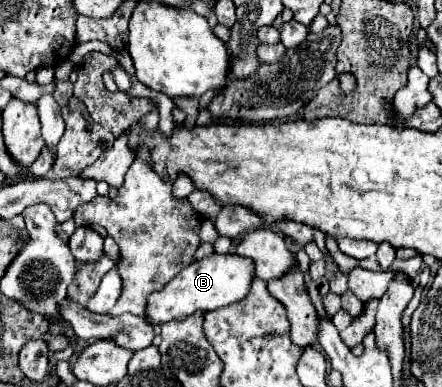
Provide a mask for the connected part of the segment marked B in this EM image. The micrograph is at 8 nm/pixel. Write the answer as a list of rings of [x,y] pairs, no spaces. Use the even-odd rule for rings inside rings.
[[[212,254],[208,258],[192,262],[178,276],[174,276],[160,292],[148,298],[148,320],[152,324],[164,324],[168,320],[182,320],[196,310],[210,312],[232,302],[246,298],[254,278],[254,262],[240,258],[238,254]]]

